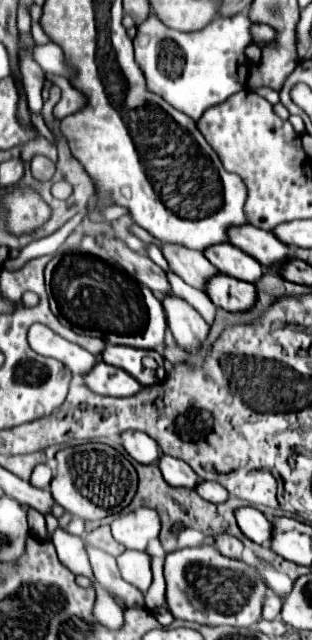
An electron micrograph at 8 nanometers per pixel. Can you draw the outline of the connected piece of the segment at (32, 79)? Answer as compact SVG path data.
M30 32L20 34L20 54L18 54L18 64L22 70L22 80L26 86L26 98L28 98L28 106L32 112L40 112L42 110L42 86L44 86L44 72L38 66L38 62L34 60L34 48L36 42L32 38Z

